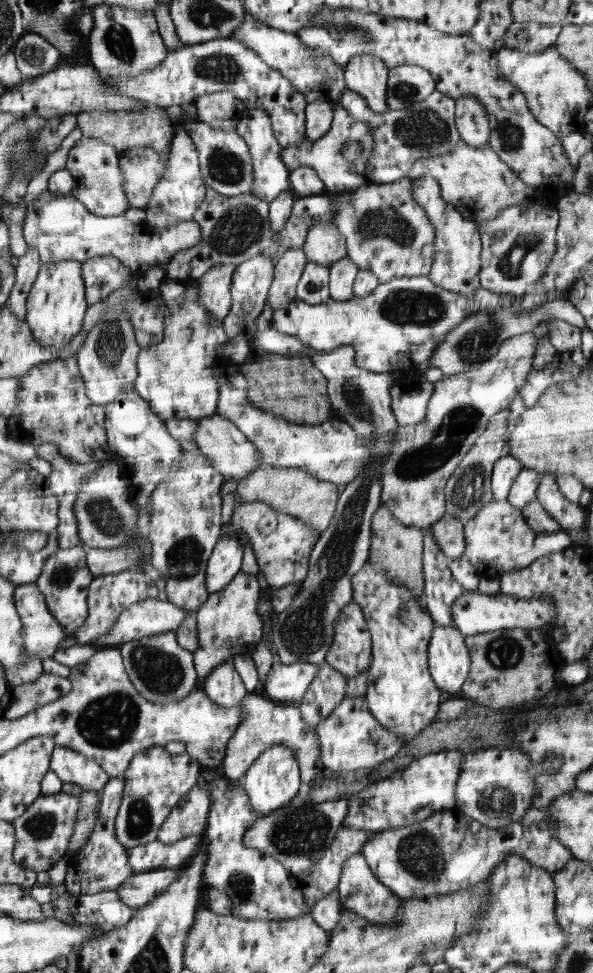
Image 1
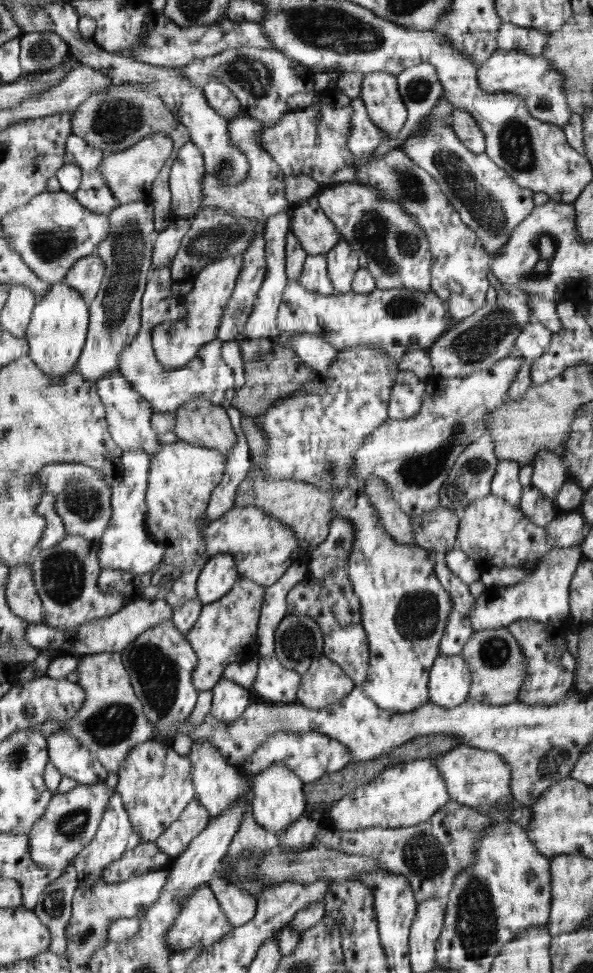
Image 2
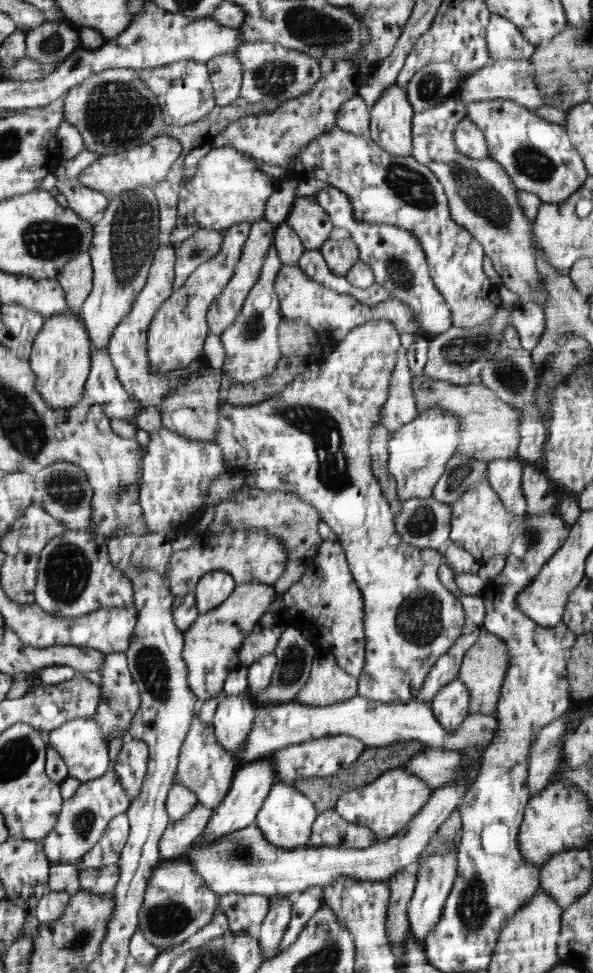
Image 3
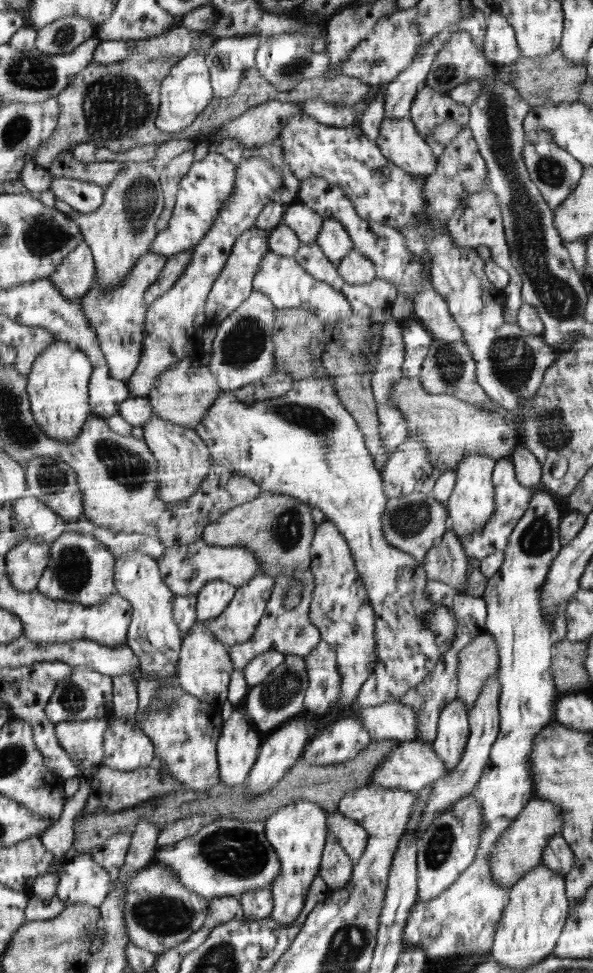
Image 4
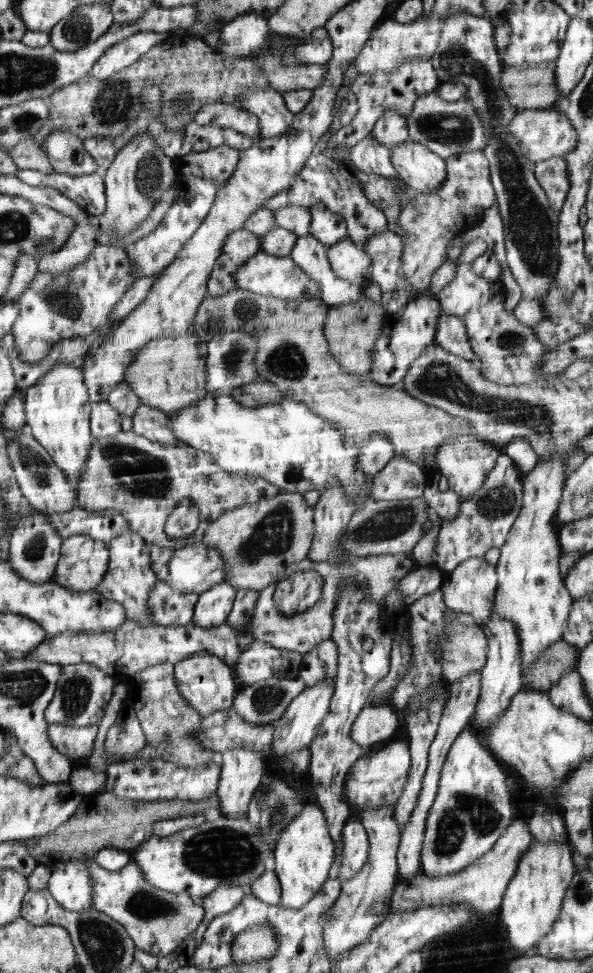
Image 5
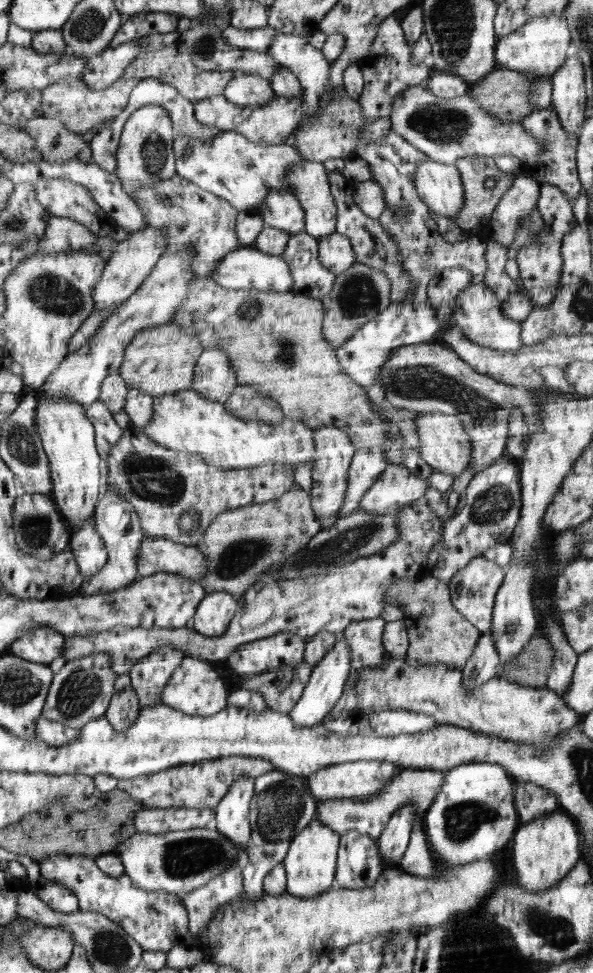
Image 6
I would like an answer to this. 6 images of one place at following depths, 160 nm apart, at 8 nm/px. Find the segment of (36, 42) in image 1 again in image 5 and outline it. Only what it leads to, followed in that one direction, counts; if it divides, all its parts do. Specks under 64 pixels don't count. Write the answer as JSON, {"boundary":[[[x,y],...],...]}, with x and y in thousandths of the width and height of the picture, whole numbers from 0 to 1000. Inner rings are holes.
{"boundary":[[[189,2],[133,7],[113,20],[86,29],[86,46],[105,53],[125,53],[169,40],[194,23]]]}

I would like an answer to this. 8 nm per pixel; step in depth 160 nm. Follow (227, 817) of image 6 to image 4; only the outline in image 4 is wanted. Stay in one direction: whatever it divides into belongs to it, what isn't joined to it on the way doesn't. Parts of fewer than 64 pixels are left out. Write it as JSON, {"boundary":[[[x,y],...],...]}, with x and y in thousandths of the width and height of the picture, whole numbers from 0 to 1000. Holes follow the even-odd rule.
{"boundary":[[[401,727],[379,730],[376,750],[368,761],[368,782],[373,802],[381,806],[415,806],[423,789],[437,777],[438,756],[418,744]]]}

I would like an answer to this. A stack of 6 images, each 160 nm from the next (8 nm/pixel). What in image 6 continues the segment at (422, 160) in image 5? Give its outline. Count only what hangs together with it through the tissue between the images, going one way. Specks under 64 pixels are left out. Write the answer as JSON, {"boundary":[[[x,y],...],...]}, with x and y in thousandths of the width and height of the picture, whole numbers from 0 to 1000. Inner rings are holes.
{"boundary":[[[715,163],[700,177],[700,192],[725,216],[739,222],[759,226],[776,222],[786,205],[786,194],[781,193],[779,180],[767,169]]]}

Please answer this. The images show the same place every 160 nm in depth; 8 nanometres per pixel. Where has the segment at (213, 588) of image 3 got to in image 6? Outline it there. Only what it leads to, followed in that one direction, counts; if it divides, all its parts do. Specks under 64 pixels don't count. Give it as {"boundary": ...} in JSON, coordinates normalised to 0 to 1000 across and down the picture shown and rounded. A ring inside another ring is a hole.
{"boundary":[[[364,607],[349,609],[329,629],[322,642],[344,654],[374,654],[381,652],[398,629],[398,619],[388,609]]]}

